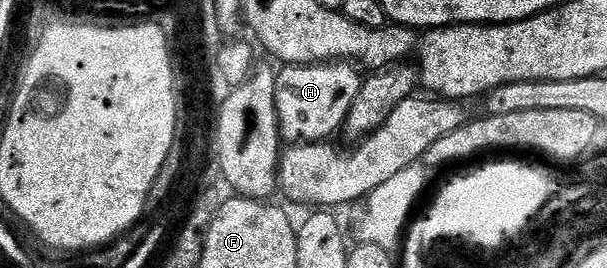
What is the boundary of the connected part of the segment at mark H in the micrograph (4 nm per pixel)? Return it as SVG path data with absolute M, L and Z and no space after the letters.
M351 61L280 66L275 76L275 104L280 136L291 145L330 140L331 134L338 132L347 120L357 93L361 93L363 81L360 68Z

